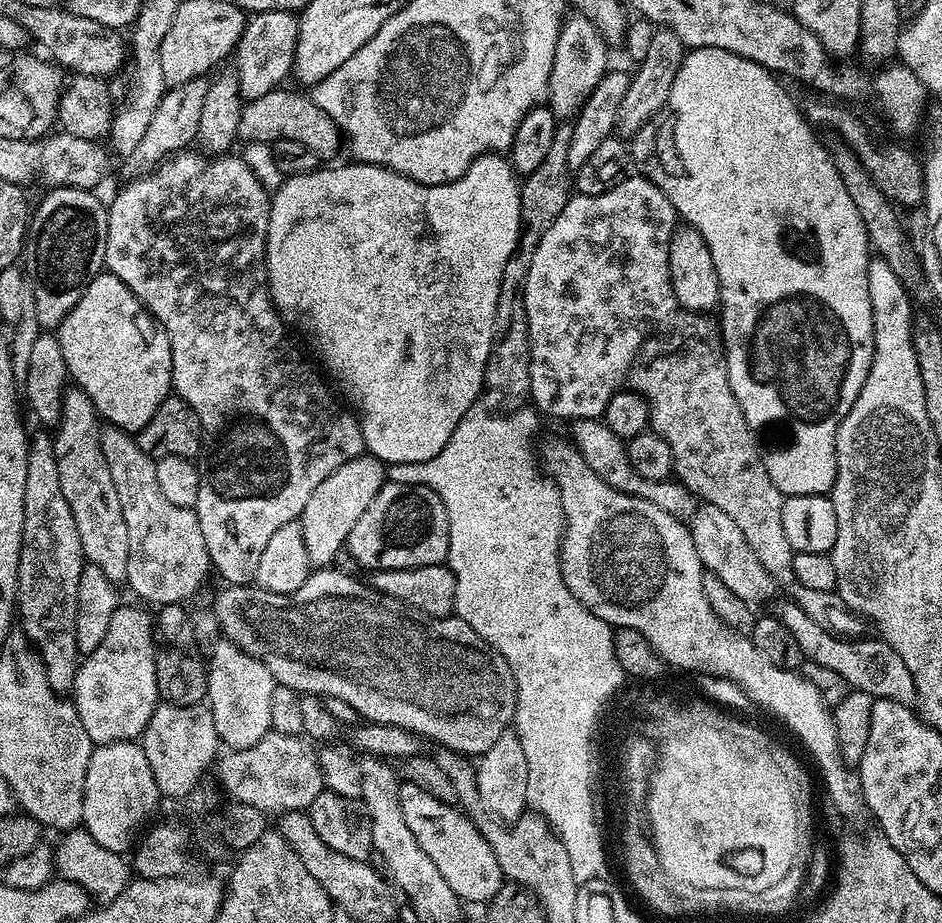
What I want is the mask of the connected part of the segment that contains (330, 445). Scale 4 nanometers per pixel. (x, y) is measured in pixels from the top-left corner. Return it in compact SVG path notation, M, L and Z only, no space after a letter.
M185 150L169 156L163 166L133 179L136 181L126 185L113 198L112 204L110 200L107 205L108 225L106 226L104 266L144 303L150 315L164 327L170 338L172 387L175 395L181 396L190 405L200 420L201 429L206 433L206 439L202 444L203 471L200 473L198 502L194 511L198 518L198 526L202 526L202 538L206 538L208 559L215 575L217 572L224 579L225 585L251 585L256 579L262 550L266 550L270 538L283 524L297 523L310 494L314 494L314 489L321 482L326 482L326 478L330 478L330 474L334 474L338 466L342 466L348 460L353 460L355 456L365 451L364 435L360 429L359 419L343 403L340 405L332 397L331 390L324 385L325 377L319 371L316 373L304 361L303 354L292 345L292 340L288 337L289 329L281 320L279 310L272 305L272 295L268 292L268 271L264 261L272 209L270 192L264 188L250 166L239 155L216 154L211 158L205 158L203 155L195 156L194 153L195 151Z

